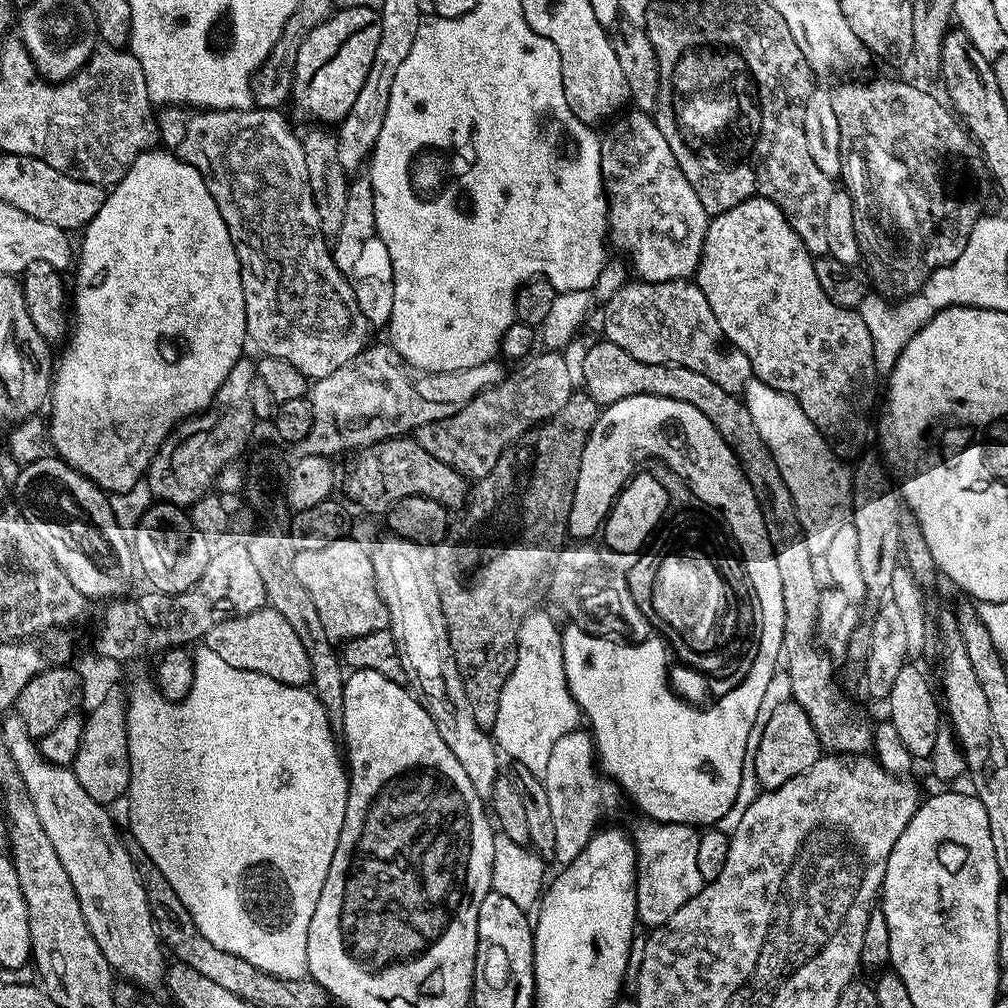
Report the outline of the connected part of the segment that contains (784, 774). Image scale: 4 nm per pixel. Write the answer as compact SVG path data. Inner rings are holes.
M793 699L782 702L782 706L774 710L770 722L766 722L762 738L758 738L758 750L754 754L756 783L764 790L782 786L782 782L798 778L802 770L810 770L810 766L814 766L814 762L818 762L821 755L820 739L814 730L814 722L810 722L806 710Z

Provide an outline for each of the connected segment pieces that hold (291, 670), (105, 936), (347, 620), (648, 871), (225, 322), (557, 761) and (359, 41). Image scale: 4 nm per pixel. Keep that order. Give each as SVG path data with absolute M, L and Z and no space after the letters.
M265 606L246 615L224 619L212 626L202 640L211 655L222 658L222 662L229 663L234 669L266 674L283 685L295 688L311 683L310 662L298 634L291 629L290 622L273 608Z
M8 714L3 720L2 734L6 738L6 746L22 774L26 790L34 802L34 810L38 810L38 818L46 829L50 843L54 845L54 851L66 869L66 874L70 874L74 894L82 906L82 918L86 918L86 926L94 942L98 942L98 950L102 950L106 962L117 977L145 990L156 990L156 987L159 984L161 987L166 980L166 952L152 919L144 883L136 873L136 867L126 850L122 836L116 833L116 824L108 813L109 809L86 794L71 767L54 766L41 758L37 741L26 730L26 722L22 722L20 716Z
M345 538L338 542L330 542L330 546L322 546L322 550L306 550L296 552L292 557L294 574L302 586L306 586L306 594L314 601L314 610L318 610L318 618L322 618L322 630L326 630L328 639L343 642L350 638L358 638L362 634L370 634L374 630L388 627L388 611L382 602L382 594L378 592L374 578L374 566L370 562L370 548L360 540Z
M645 819L634 831L636 845L636 918L649 929L660 928L690 898L694 898L706 881L698 874L698 838L700 832L690 824L659 824Z
M153 150L151 152L143 152L138 158L134 158L134 162L130 166L130 170L126 170L126 174L118 183L111 185L110 191L105 195L102 210L98 210L98 214L94 214L94 218L83 229L82 236L84 241L78 244L78 259L75 261L76 268L76 318L74 314L74 323L70 328L70 335L67 337L68 345L64 348L64 353L59 353L58 363L54 368L54 379L50 389L50 408L52 404L52 424L50 420L50 444L54 449L55 455L61 460L65 460L77 472L91 480L93 484L104 489L105 493L113 494L130 490L135 483L145 479L148 467L151 466L156 451L164 444L164 439L171 436L172 429L177 424L181 424L183 420L189 420L191 416L197 416L212 406L212 399L216 397L218 386L222 386L222 382L226 382L226 374L230 374L230 370L234 370L234 366L245 355L244 344L249 343L248 327L246 326L246 298L242 290L242 270L238 262L238 254L234 250L234 242L230 238L230 230L226 230L226 222L222 222L222 214L218 214L218 206L214 202L214 198L210 198L210 190L206 190L206 182L202 178L202 174L198 174L198 170L194 170L194 166L190 166L186 162L182 162L178 157L172 155L167 150Z
M588 730L571 732L554 742L542 779L551 805L551 817L554 818L555 863L563 866L582 854L593 832L605 823L604 816L610 815L619 806L622 792L598 767L596 745Z
M350 6L349 8L337 7L332 15L326 18L326 22L314 26L314 30L310 30L310 34L306 34L306 38L298 50L298 58L292 65L290 104L291 107L296 107L297 114L300 115L302 119L312 120L308 122L315 122L320 126L339 125L340 121L346 118L346 114L350 114L350 106L354 106L354 101L358 98L358 90L362 90L362 82L366 82L366 74L370 74L370 62L374 62L374 50L378 50L378 38L382 38L380 13L377 9L367 8L366 6Z

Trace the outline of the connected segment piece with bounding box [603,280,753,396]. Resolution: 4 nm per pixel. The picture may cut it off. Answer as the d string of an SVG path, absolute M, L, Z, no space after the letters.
M629 282L623 284L603 308L603 335L614 342L614 346L622 346L630 358L638 358L638 362L677 364L698 370L698 374L706 374L710 382L718 382L722 390L735 396L740 396L753 379L750 358L746 358L746 354L722 334L722 326L718 326L718 318L714 318L706 294L702 294L694 282Z

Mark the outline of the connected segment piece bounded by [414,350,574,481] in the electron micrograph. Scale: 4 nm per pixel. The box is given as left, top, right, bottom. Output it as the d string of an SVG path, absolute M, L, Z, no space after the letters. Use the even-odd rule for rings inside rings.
M537 351L516 367L520 366L521 368L516 368L513 372L511 369L504 380L498 382L498 386L492 386L490 390L482 390L473 400L466 402L466 406L462 406L458 414L450 414L450 418L442 418L438 422L430 422L416 429L414 438L418 446L422 446L426 454L434 454L438 462L446 462L446 466L458 470L465 478L477 481L490 474L490 470L494 470L494 462L498 462L498 458L511 444L516 443L520 437L532 431L543 420L558 414L558 410L562 410L562 406L566 406L566 402L574 395L563 351Z

